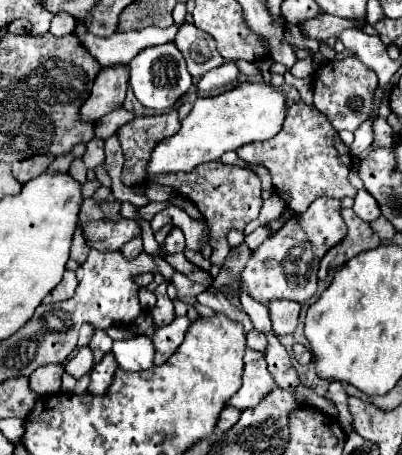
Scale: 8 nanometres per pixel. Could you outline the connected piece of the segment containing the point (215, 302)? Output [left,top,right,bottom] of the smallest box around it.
[196,287,253,332]

